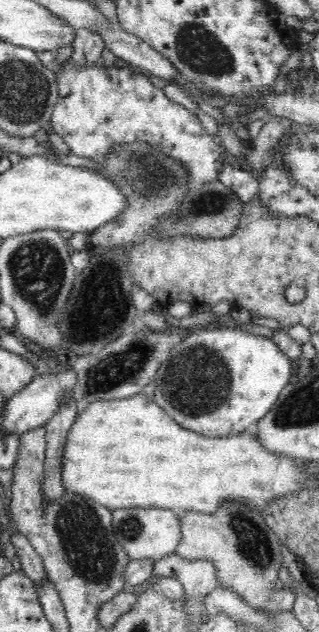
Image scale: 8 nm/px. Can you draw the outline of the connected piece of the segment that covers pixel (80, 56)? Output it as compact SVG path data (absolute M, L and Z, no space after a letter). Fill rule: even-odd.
M77 29L74 31L75 38L71 41L72 54L69 61L73 65L83 68L91 67L93 64L101 62L101 52L105 48L103 39L87 29Z

